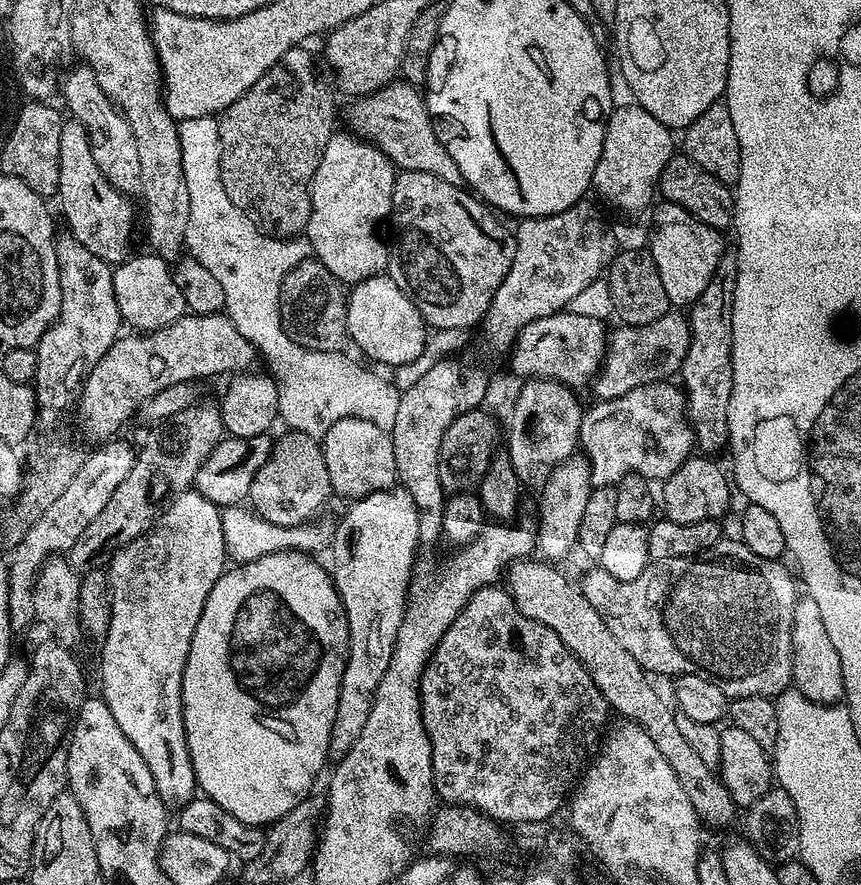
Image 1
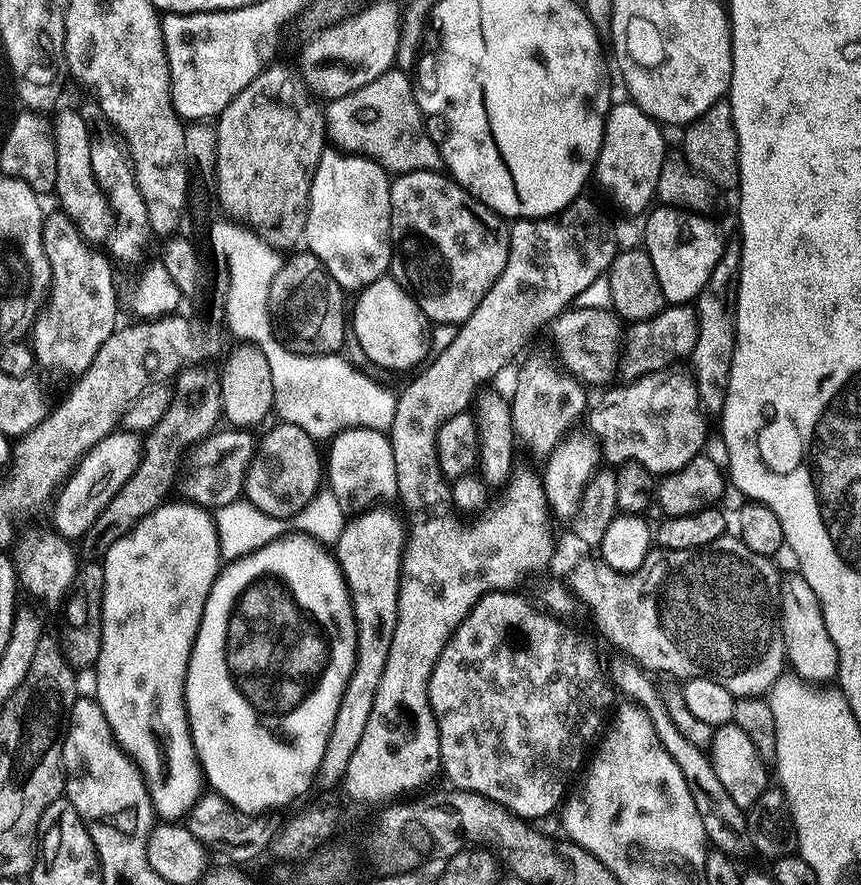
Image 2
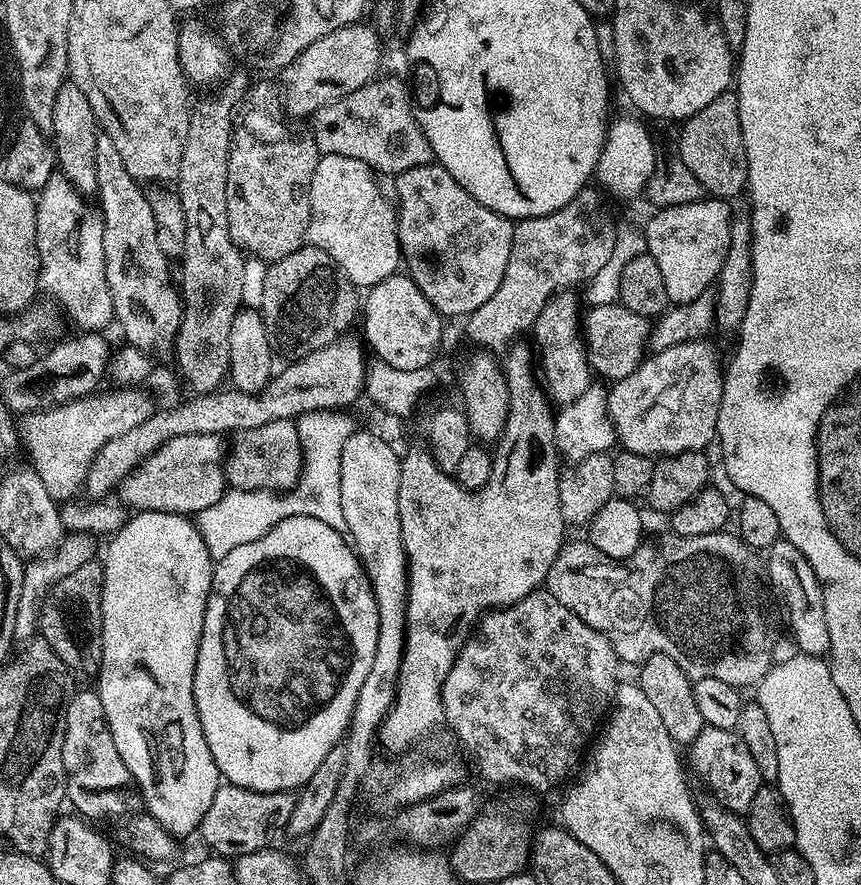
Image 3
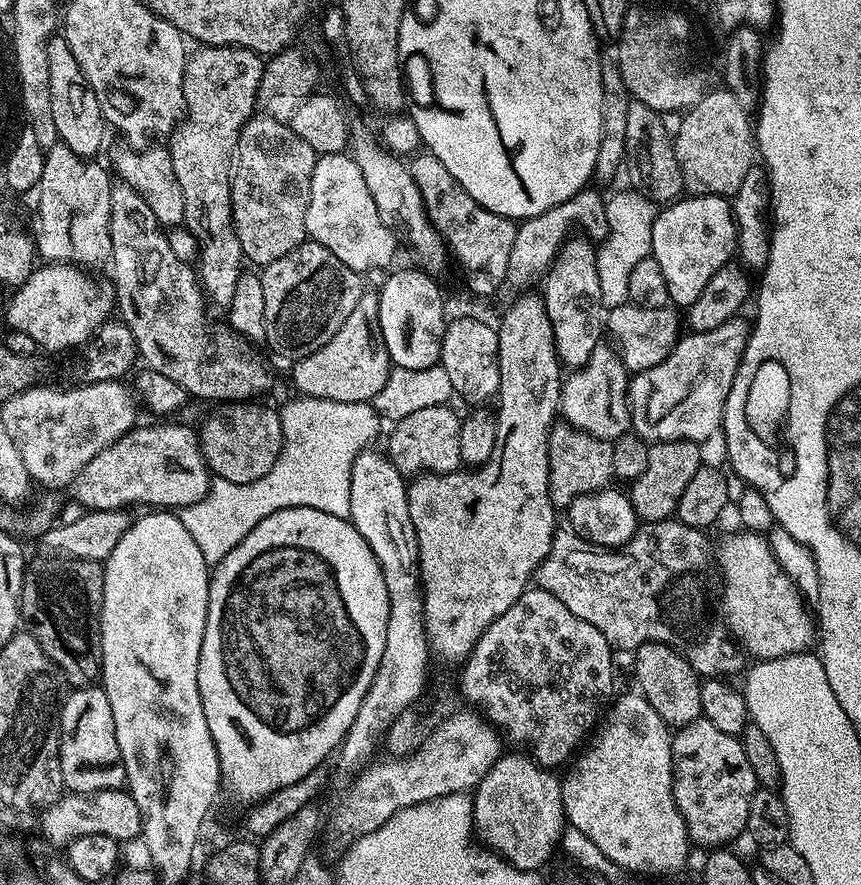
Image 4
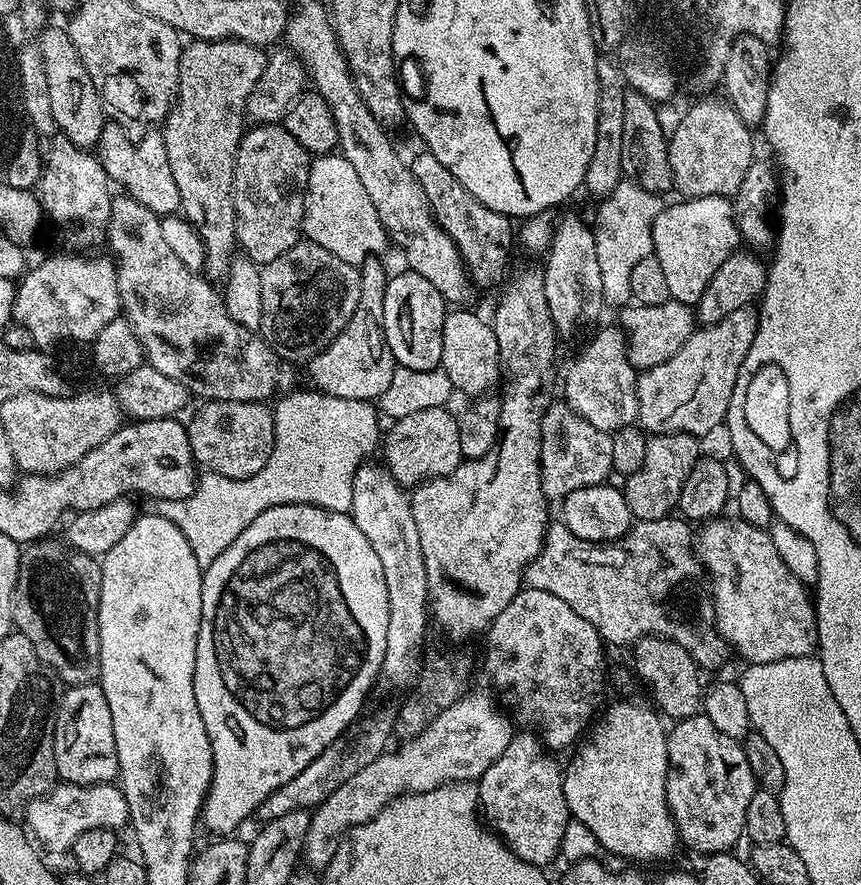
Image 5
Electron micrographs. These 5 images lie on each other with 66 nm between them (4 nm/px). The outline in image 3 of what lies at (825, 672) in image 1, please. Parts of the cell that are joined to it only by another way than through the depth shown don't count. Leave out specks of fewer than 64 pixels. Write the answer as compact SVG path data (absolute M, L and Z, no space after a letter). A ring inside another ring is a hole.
M783 538L767 551L766 556L768 578L784 600L788 632L796 643L795 651L805 656L827 657L830 630L826 630L826 606L813 568L806 562L805 556L789 540Z

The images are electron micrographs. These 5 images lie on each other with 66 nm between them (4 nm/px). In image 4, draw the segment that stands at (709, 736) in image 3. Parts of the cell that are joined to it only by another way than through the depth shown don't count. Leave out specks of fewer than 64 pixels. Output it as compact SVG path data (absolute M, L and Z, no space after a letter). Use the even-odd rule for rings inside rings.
M703 718L687 724L685 728L675 729L672 738L672 789L676 805L688 827L688 838L693 845L712 844L708 846L724 846L727 840L743 833L748 826L750 798L758 787L754 778L754 770L750 770L750 761L746 758L743 743L737 737L718 730L714 722Z

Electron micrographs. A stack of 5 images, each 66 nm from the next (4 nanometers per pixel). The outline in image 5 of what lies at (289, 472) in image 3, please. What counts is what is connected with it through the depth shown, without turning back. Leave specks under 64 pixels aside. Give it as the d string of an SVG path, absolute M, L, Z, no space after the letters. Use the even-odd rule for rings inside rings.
M205 400L199 405L201 408L192 416L192 421L187 421L186 427L188 437L190 438L190 448L196 458L196 463L201 469L217 472L220 476L226 478L234 478L241 480L242 478L250 478L254 474L258 474L258 470L262 470L262 466L266 466L266 462L270 458L270 454L274 450L274 418L272 417L273 409L267 403L251 400L250 402L234 402L233 400Z

